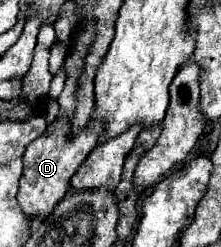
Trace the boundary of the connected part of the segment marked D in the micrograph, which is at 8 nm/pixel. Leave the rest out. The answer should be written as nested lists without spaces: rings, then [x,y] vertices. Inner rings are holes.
[[[86,24],[86,28],[80,28],[80,32],[76,34],[72,50],[64,62],[68,80],[66,80],[66,86],[64,86],[60,98],[58,98],[60,112],[58,112],[56,120],[52,124],[48,124],[48,130],[40,138],[36,138],[24,152],[24,174],[20,178],[20,190],[18,190],[16,200],[22,208],[22,212],[26,216],[30,216],[32,220],[46,220],[46,216],[50,216],[54,206],[68,192],[70,178],[74,176],[78,166],[86,160],[86,156],[92,152],[92,148],[96,146],[94,132],[90,132],[90,128],[84,128],[84,132],[80,136],[76,136],[74,140],[70,140],[70,136],[68,136],[70,134],[70,116],[72,116],[74,104],[76,104],[74,92],[78,90],[78,76],[82,74],[86,48],[90,46],[92,38],[94,38],[94,24]]]

